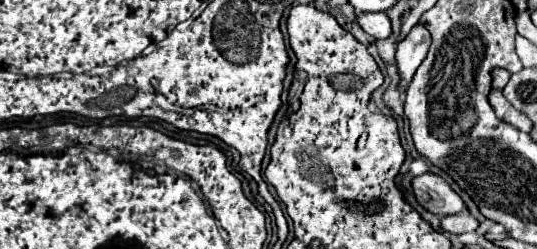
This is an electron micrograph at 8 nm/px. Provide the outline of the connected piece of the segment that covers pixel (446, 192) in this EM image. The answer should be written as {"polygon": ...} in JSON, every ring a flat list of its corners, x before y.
{"polygon":[[425,173,413,179,413,193,427,211,439,215,453,215,467,209,463,199,451,189,451,185,433,173]]}

